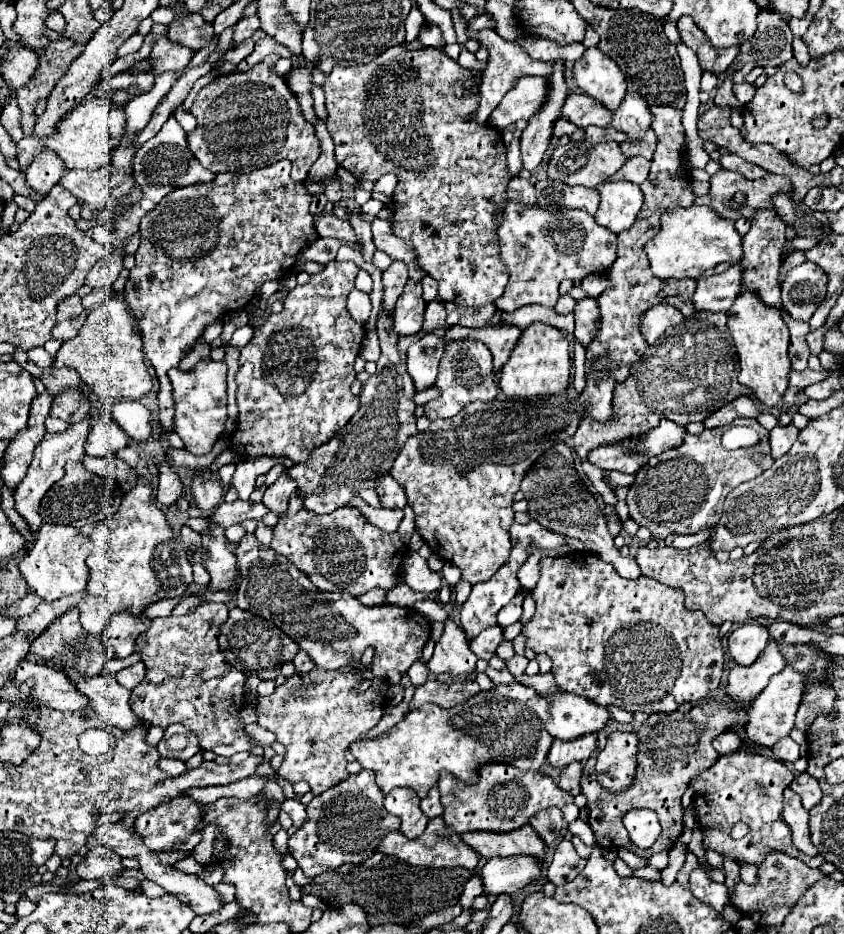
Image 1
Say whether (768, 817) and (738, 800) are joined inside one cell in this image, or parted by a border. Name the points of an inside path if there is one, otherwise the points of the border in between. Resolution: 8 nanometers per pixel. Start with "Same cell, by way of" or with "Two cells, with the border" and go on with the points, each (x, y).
Same cell, by way of (766, 803), (749, 803)

